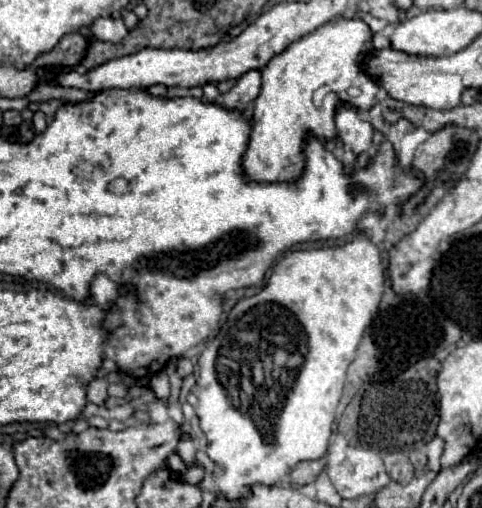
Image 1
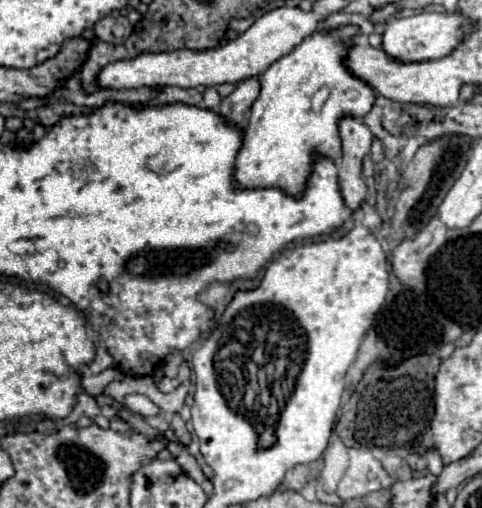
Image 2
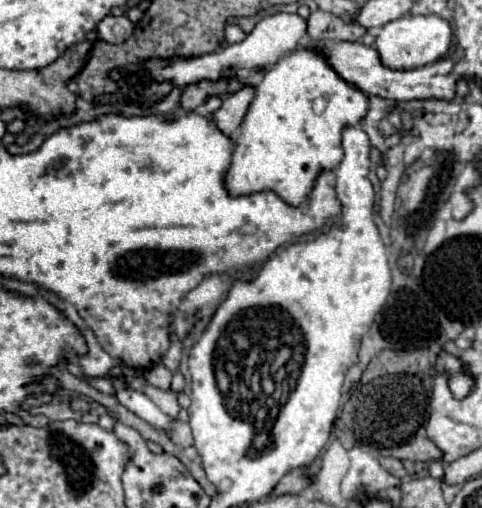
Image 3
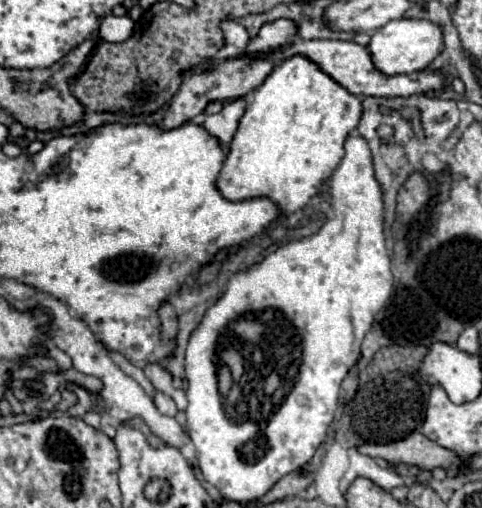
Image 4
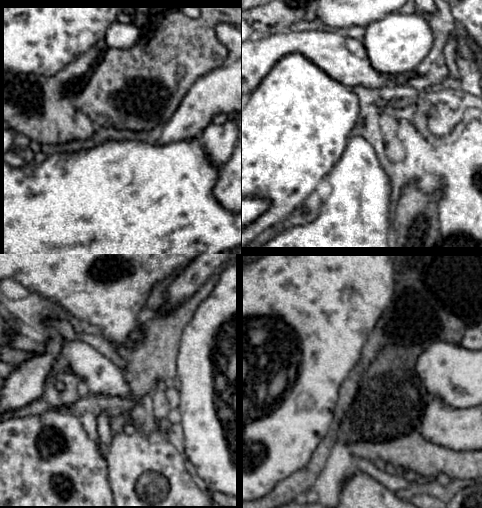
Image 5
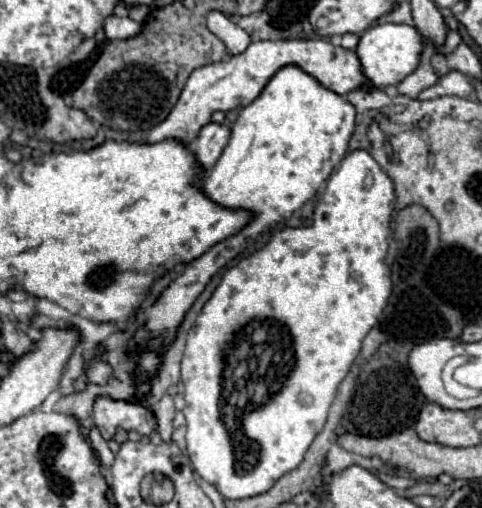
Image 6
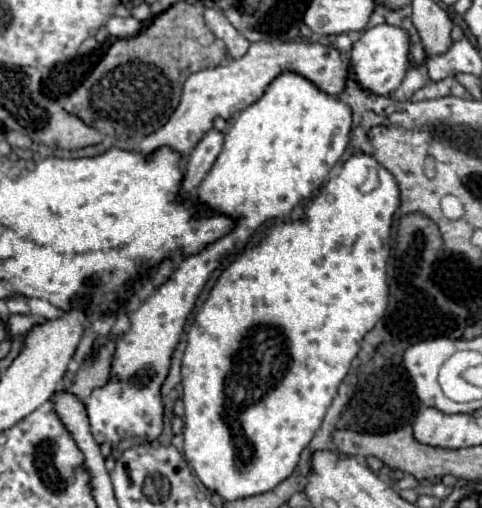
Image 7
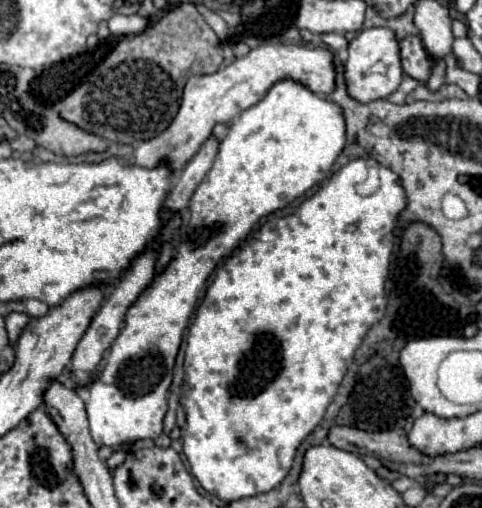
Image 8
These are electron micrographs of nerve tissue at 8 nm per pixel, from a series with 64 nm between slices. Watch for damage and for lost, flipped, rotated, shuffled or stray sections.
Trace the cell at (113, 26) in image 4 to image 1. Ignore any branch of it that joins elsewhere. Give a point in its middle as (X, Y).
(103, 29)

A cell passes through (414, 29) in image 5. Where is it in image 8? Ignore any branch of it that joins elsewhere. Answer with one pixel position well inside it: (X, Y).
(374, 71)

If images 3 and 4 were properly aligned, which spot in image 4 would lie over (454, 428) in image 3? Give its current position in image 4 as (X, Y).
(454, 428)

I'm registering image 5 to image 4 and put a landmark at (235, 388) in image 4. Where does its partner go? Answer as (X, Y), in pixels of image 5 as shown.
(230, 386)

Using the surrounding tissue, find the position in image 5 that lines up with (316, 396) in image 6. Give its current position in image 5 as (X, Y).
(318, 398)

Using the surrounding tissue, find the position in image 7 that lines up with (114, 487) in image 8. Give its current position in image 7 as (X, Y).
(114, 487)

